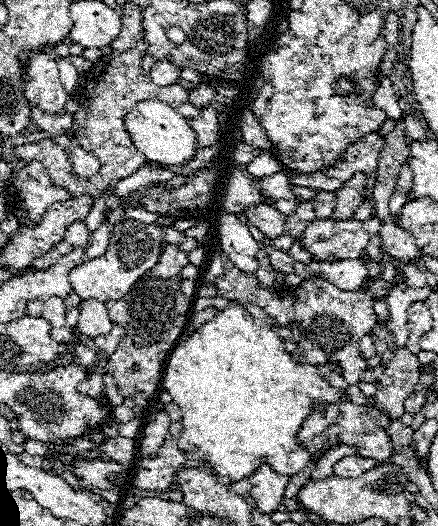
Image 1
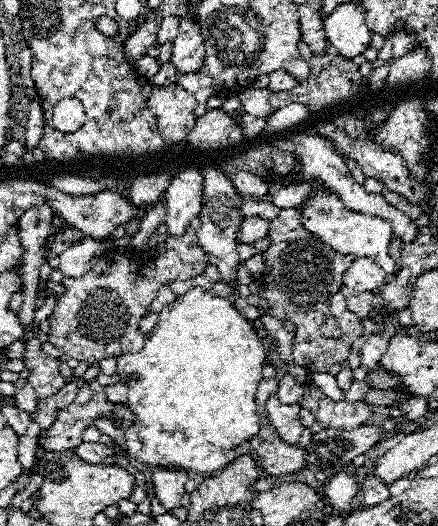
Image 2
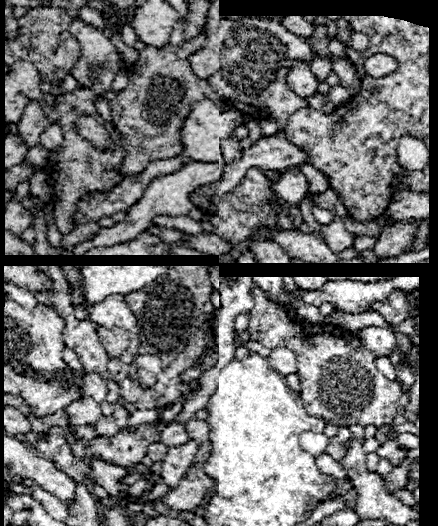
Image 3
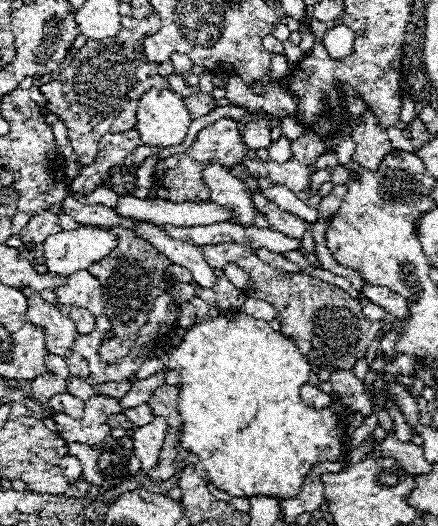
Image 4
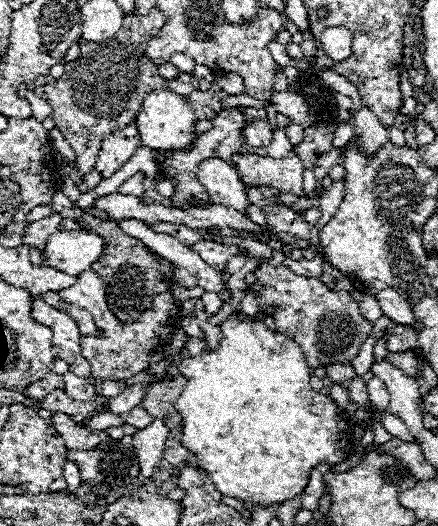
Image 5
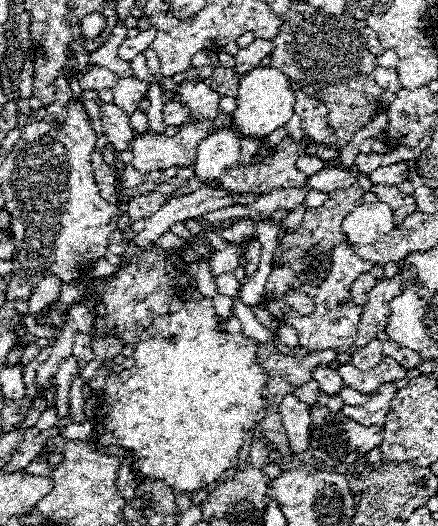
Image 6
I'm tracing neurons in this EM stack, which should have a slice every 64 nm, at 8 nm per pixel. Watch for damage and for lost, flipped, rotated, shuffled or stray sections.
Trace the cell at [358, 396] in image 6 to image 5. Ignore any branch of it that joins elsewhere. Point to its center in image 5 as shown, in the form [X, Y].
[104, 421]

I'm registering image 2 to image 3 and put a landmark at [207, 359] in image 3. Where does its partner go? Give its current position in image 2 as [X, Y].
[264, 310]

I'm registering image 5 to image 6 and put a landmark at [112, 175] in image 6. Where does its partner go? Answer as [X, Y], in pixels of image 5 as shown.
[324, 193]

